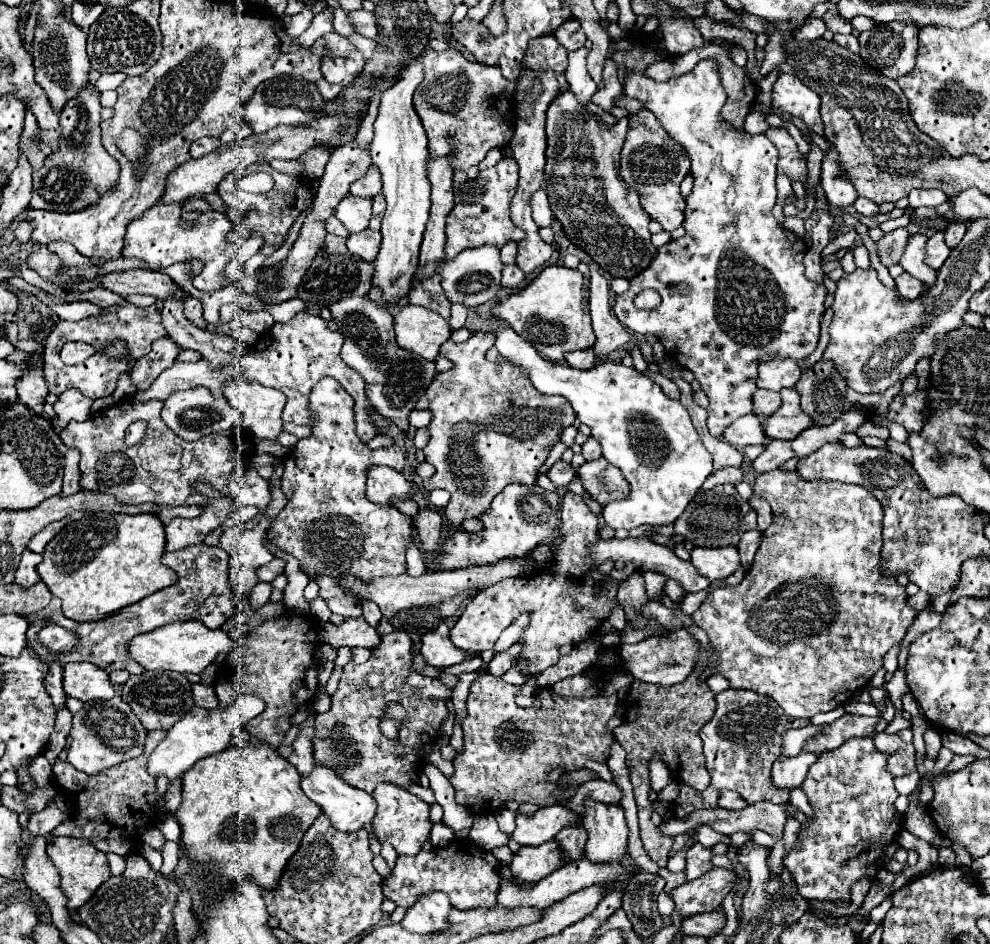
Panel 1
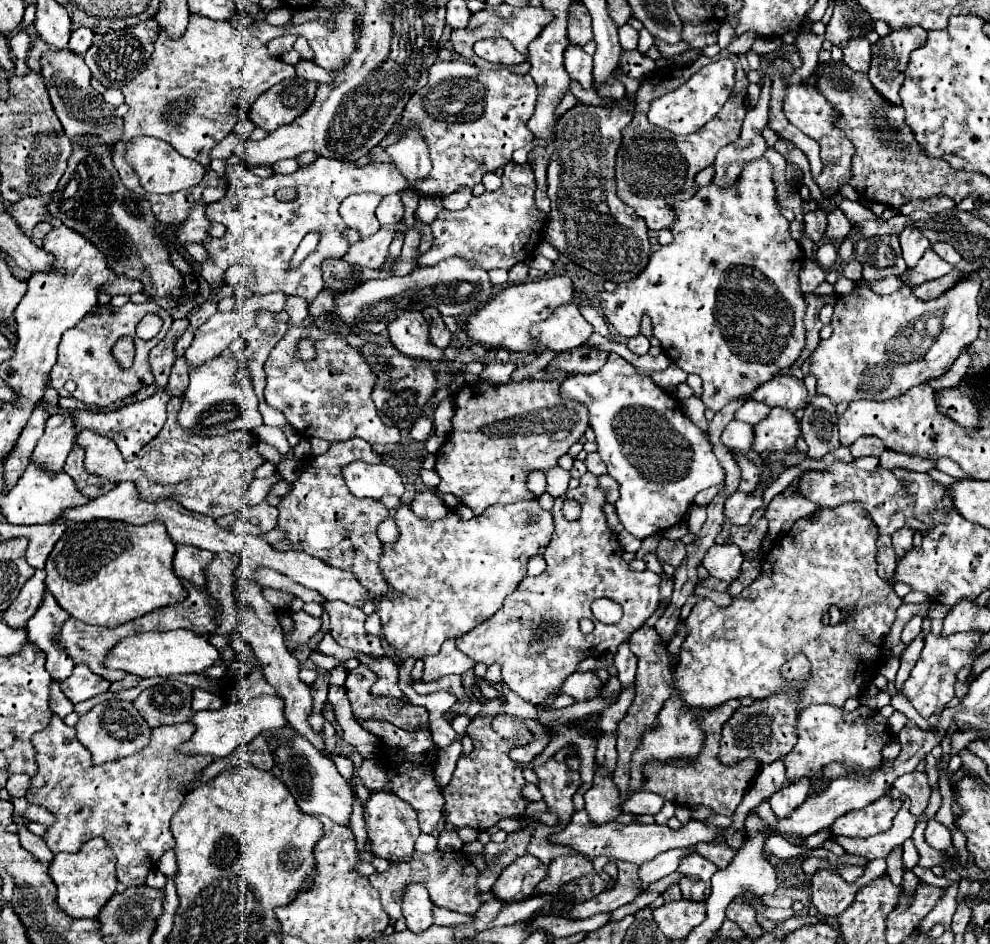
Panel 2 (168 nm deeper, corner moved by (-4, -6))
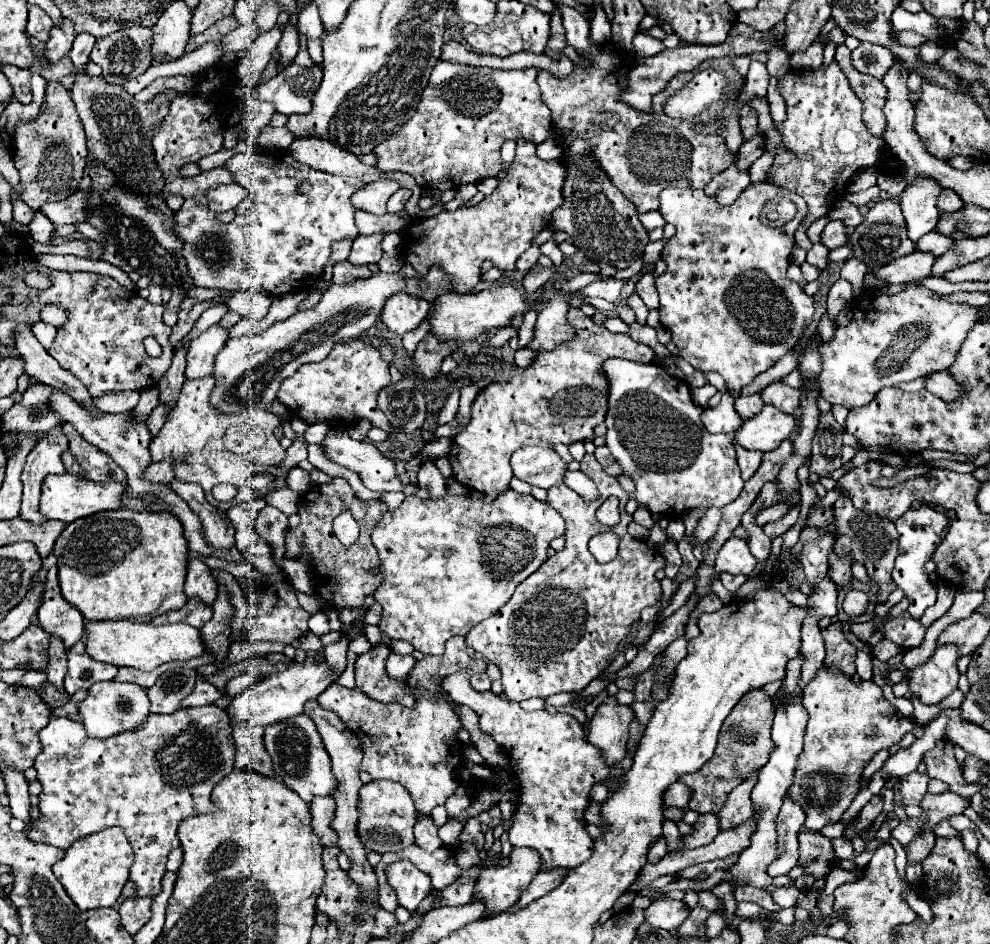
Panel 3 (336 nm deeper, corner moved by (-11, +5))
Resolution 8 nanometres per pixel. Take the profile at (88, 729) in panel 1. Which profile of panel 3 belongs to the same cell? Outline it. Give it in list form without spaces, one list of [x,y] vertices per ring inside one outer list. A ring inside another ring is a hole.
[[[99,682],[93,684],[87,692],[87,698],[79,706],[79,714],[83,718],[83,726],[87,736],[91,738],[109,738],[119,732],[139,730],[149,716],[149,698],[145,690],[137,684],[129,682]]]

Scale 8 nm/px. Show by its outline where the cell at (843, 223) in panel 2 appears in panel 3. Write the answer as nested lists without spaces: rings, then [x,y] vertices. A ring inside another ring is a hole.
[[[831,220],[827,226],[825,226],[825,230],[823,230],[823,234],[821,234],[823,238],[823,244],[829,248],[829,250],[833,250],[833,248],[837,248],[837,246],[843,246],[845,242],[847,242],[847,232],[845,232],[845,224],[839,224],[839,220]]]

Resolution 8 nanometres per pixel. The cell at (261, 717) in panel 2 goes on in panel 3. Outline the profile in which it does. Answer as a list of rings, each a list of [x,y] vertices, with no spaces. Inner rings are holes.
[[[309,652],[305,662],[301,662],[301,664],[295,662],[287,670],[271,674],[263,682],[247,688],[239,696],[235,696],[227,708],[229,722],[231,722],[231,726],[239,726],[239,724],[247,724],[247,722],[253,722],[257,726],[269,726],[269,724],[299,716],[303,712],[303,704],[311,698],[317,698],[327,686],[333,684],[333,680],[335,678],[331,676],[331,670],[327,668],[327,664],[325,662],[315,664],[315,652]]]

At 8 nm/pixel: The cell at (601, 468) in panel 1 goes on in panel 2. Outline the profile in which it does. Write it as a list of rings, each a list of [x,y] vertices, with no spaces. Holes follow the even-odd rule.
[[[602,475],[602,477],[598,477],[598,483],[600,483],[600,489],[606,493],[606,499],[608,499],[608,503],[616,503],[618,501],[618,495],[620,495],[620,491],[618,491],[618,483],[610,477],[610,475]]]

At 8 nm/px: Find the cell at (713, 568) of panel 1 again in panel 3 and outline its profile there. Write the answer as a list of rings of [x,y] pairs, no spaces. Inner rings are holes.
[[[729,538],[717,552],[715,570],[729,574],[745,574],[749,576],[757,566],[755,556],[749,552],[749,546],[741,538]]]

